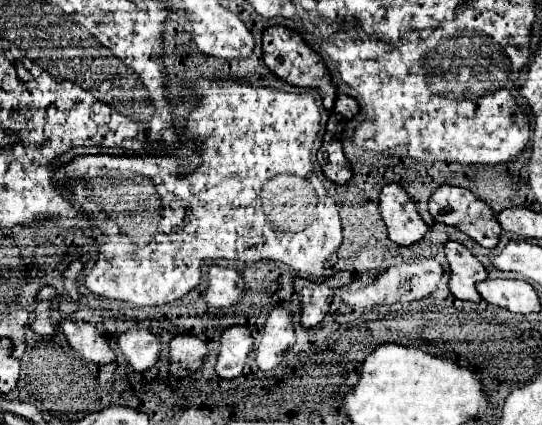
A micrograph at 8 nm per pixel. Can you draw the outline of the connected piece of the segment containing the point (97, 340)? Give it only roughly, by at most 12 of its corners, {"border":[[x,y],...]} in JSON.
{"border":[[91,323],[59,325],[71,347],[85,359],[117,361],[107,339]]}

